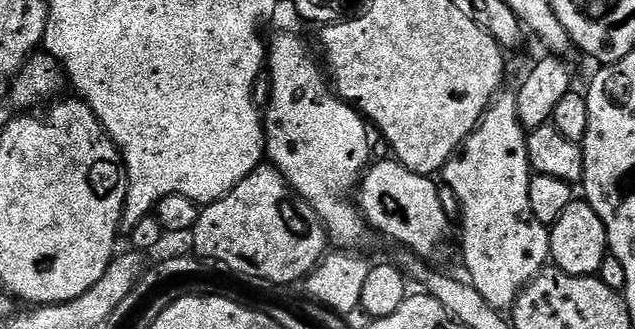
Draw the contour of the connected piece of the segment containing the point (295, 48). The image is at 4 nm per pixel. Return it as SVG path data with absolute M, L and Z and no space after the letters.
M279 34L265 54L265 66L271 70L271 99L265 106L263 118L263 137L265 139L265 158L270 165L278 170L288 186L295 191L302 201L307 202L317 212L317 216L327 229L327 237L336 247L351 252L363 242L363 237L369 234L369 227L359 213L354 201L343 202L352 197L353 191L362 182L364 174L372 165L371 138L367 135L368 123L362 114L344 102L335 93L324 67L311 55L311 50L295 34Z

